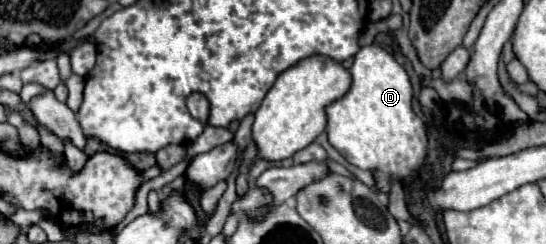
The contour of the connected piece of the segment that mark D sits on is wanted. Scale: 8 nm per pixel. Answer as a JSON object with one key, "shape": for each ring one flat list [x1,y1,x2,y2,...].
{"shape":[[370,44,362,46,358,54,354,56,354,62,350,66,350,76,352,76,352,86,350,90,336,102,326,106,326,134,328,142,354,166,364,168,364,170,374,170,378,188,388,192,388,176,398,176,406,178,412,170,418,170,424,162,426,148,428,148,428,138,422,120,416,116,412,110,412,84,406,74,406,70,394,60,392,54,388,54,382,46]]}

